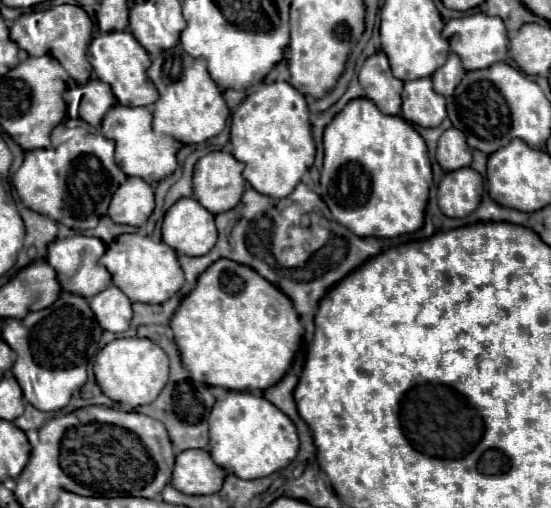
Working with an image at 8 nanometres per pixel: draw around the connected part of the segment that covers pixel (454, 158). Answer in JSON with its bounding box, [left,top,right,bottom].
[436,127,472,171]

